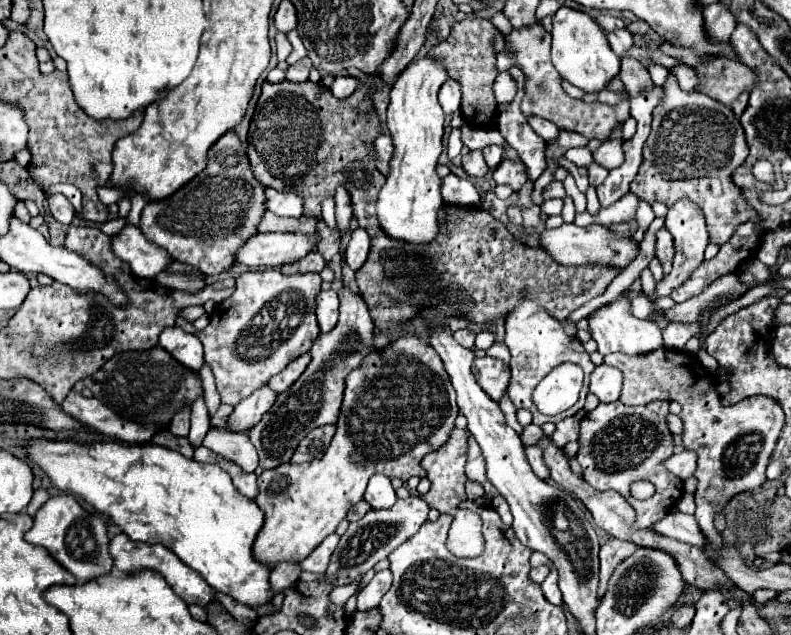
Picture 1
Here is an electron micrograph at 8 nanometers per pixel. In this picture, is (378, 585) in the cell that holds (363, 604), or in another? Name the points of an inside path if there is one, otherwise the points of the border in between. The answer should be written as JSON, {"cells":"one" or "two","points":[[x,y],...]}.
{"cells":"one","points":[[372,594]]}

